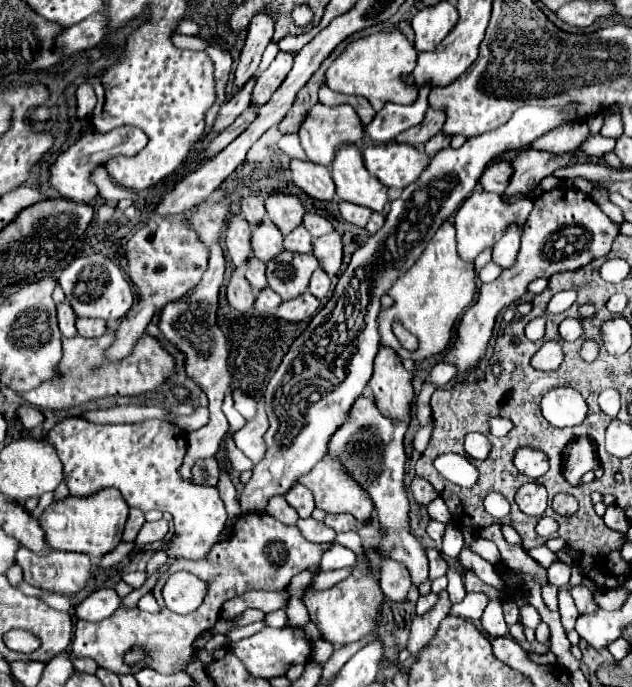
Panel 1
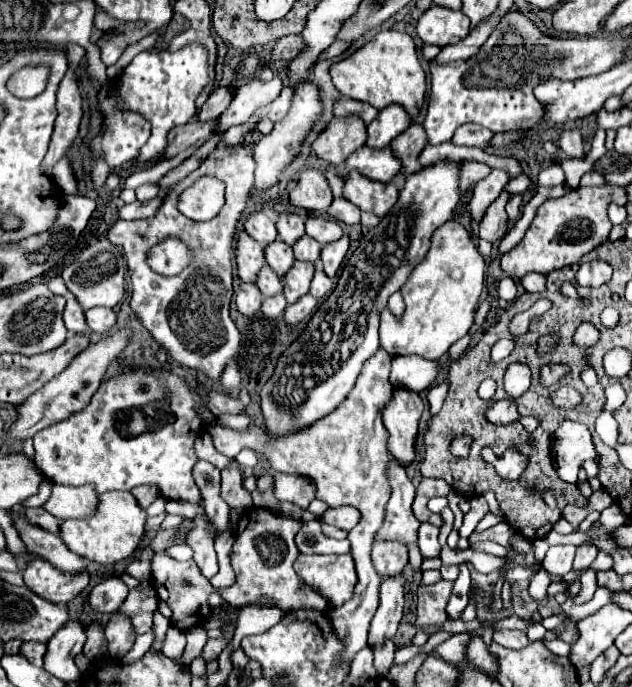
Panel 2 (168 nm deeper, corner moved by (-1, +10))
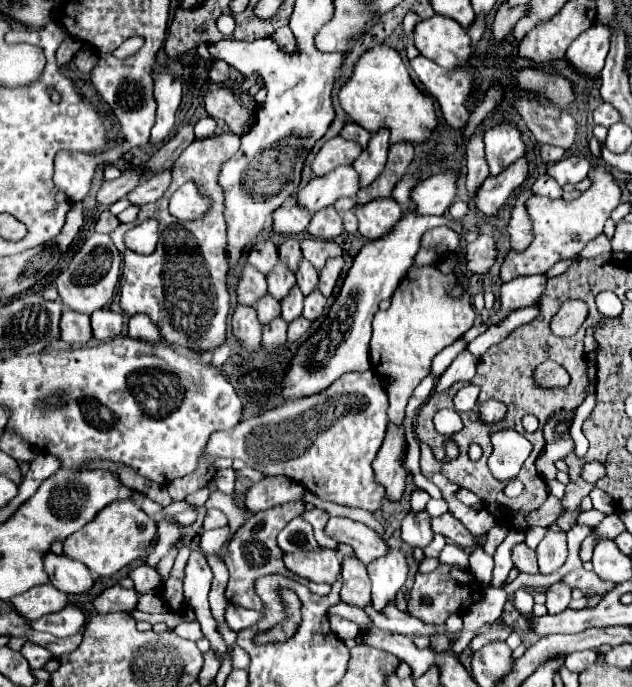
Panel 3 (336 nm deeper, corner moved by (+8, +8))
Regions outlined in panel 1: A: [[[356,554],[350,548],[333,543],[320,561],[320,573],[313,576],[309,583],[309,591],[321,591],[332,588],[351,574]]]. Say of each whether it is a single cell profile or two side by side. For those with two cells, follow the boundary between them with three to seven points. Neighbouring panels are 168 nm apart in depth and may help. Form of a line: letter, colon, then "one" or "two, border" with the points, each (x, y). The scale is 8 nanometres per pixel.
A: two, border (351, 568), (346, 566), (340, 569), (320, 571)

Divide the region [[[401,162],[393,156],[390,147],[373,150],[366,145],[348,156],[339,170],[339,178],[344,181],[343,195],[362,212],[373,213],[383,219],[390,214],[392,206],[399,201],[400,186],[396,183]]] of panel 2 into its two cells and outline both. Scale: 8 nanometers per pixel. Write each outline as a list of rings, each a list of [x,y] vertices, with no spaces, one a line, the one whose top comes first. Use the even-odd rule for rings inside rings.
[[[366,145],[348,156],[339,170],[339,178],[346,181],[350,173],[356,172],[369,180],[388,184],[396,181],[401,162],[393,156],[390,147],[373,150]]]
[[[352,172],[344,183],[343,195],[346,200],[362,212],[373,213],[380,219],[387,217],[391,207],[399,201],[400,186],[396,181],[383,184]]]

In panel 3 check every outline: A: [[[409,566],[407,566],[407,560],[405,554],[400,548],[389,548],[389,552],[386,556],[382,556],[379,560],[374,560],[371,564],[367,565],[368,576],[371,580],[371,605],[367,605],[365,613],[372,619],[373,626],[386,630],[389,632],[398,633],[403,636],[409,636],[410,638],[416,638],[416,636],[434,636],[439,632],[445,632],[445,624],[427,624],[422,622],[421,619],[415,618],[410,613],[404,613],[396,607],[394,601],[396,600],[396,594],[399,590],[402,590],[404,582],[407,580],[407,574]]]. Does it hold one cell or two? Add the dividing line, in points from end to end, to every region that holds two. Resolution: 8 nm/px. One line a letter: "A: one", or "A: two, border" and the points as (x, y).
A: two, border (393, 603), (389, 603), (382, 612), (377, 612), (371, 605)

